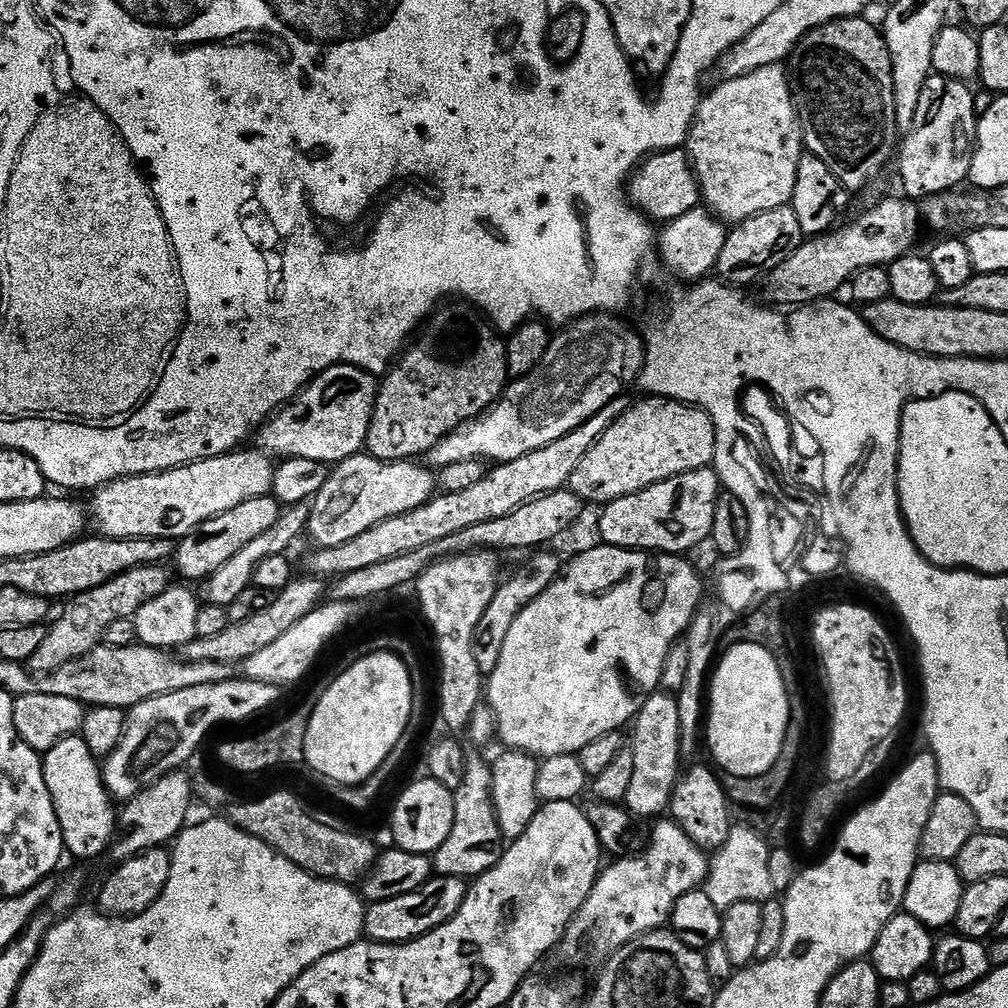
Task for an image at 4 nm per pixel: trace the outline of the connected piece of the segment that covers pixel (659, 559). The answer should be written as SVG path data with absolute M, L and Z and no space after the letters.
M588 548L581 556L563 565L560 577L546 589L522 614L514 626L510 626L510 634L506 634L506 646L502 646L502 658L498 658L498 666L486 680L486 703L492 707L496 715L496 730L499 743L505 749L526 752L529 756L547 758L550 756L574 756L582 746L594 742L594 738L602 738L602 734L620 732L629 722L636 719L636 711L644 705L644 700L660 688L662 666L666 662L666 654L670 654L672 645L687 633L690 622L696 617L704 596L704 584L696 573L694 565L680 554L649 554L637 552L630 548Z

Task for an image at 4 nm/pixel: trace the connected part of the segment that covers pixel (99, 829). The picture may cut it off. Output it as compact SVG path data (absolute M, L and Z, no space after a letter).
M83 735L67 736L48 752L43 753L44 777L58 814L58 826L62 826L62 838L69 857L92 860L109 851L116 834L118 812L104 784L104 773L98 758L90 754Z

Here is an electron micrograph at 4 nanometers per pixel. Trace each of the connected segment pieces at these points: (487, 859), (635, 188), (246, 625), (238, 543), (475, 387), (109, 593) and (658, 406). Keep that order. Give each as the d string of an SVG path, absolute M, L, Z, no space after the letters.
M469 755L466 778L462 778L462 786L458 786L454 793L454 826L450 830L450 838L446 838L432 856L436 876L475 878L490 871L500 861L502 837L492 801L492 770L489 761L480 756L483 755Z
M683 147L671 148L668 152L653 152L632 173L627 190L632 207L639 208L653 222L677 220L702 204L700 183Z
M307 578L308 580L293 579L284 589L275 593L272 597L272 604L266 610L258 610L258 614L250 614L250 618L246 618L243 622L234 622L228 624L226 630L222 630L222 634L217 634L214 638L199 638L187 645L186 656L190 660L209 660L210 662L218 662L219 664L231 664L233 666L243 665L245 660L249 660L254 654L258 654L258 650L273 644L277 638L282 638L282 634L286 634L286 630L290 630L290 626L294 626L298 622L302 622L302 618L306 614L310 614L321 603L322 597L325 595L326 584L320 578Z
M271 494L262 498L250 498L250 502L234 506L234 510L226 510L226 514L218 514L218 518L202 522L189 536L179 540L174 548L174 565L176 564L177 570L186 579L203 582L216 571L222 570L222 566L240 550L249 546L250 542L270 530L278 522L281 513L282 505Z
M448 302L437 307L423 325L419 336L420 340L413 339L403 349L402 355L389 367L378 384L366 452L379 460L412 460L418 458L416 456L423 457L454 429L484 415L504 395L504 389L510 383L505 337L473 305L467 302Z
M160 566L135 568L107 580L94 590L86 590L71 597L63 605L64 613L56 621L51 621L46 638L42 638L42 646L38 646L37 652L26 662L28 671L37 674L53 672L58 670L58 666L66 666L66 662L74 662L90 654L90 650L99 648L106 630L113 622L133 619L143 604L158 598L158 594L170 587L170 580L164 570Z
M652 396L644 398L641 404L629 406L609 426L606 434L598 438L590 454L578 462L578 470L570 474L567 491L573 492L582 502L589 500L603 506L646 490L666 478L707 468L715 459L716 431L710 414L691 404Z

